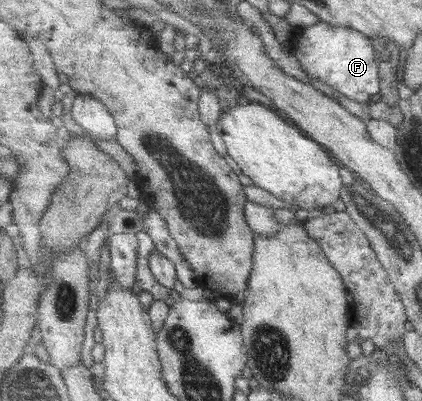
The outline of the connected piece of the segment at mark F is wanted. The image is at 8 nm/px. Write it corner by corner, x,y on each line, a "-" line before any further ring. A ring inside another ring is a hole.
326,21
300,30
297,34
297,53
302,60
304,70
312,77
319,78
330,87
335,87
341,94
347,95
363,104
371,104
373,97
382,94
382,68
378,63
378,49
373,39
362,31
351,27
338,26

